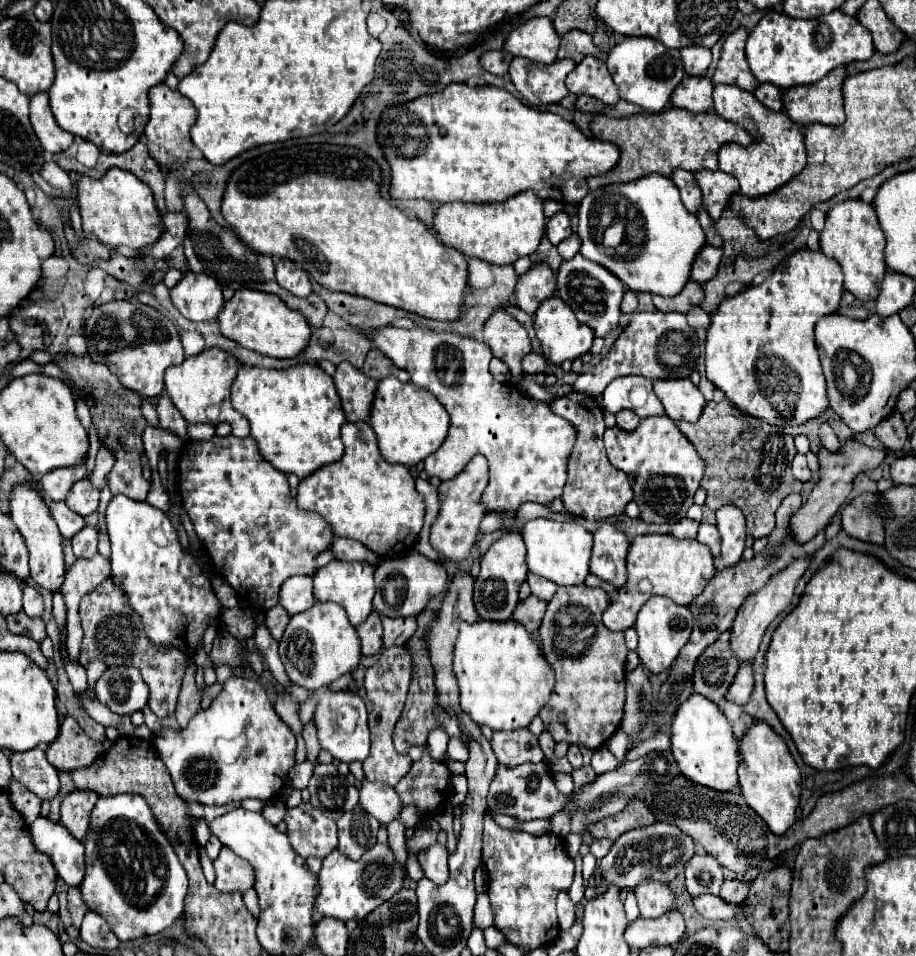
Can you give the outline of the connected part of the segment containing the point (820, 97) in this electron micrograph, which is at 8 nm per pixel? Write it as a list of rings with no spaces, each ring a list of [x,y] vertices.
[[[837,67],[813,85],[799,85],[783,91],[785,113],[799,125],[841,125],[845,121],[841,95],[843,79],[845,67]]]

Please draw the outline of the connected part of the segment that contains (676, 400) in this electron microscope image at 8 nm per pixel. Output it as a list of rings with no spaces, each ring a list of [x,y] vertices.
[[[653,379],[655,395],[665,407],[665,413],[675,421],[695,423],[701,415],[705,399],[697,385],[689,379]]]

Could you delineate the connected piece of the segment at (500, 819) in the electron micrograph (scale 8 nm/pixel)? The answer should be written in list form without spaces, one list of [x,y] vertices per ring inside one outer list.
[[[489,810],[487,811],[487,814],[491,815],[491,817],[493,817],[495,821],[497,821],[497,824],[501,825],[501,827],[503,828],[514,829],[521,824],[519,820],[513,817],[510,817],[508,815],[493,813],[492,811],[489,811]]]

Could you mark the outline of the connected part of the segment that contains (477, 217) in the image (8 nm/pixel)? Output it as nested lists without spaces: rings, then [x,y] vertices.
[[[521,191],[503,203],[439,203],[433,217],[433,227],[443,243],[459,249],[465,257],[507,265],[519,257],[531,255],[537,249],[545,229],[543,199],[537,197],[535,191]]]

